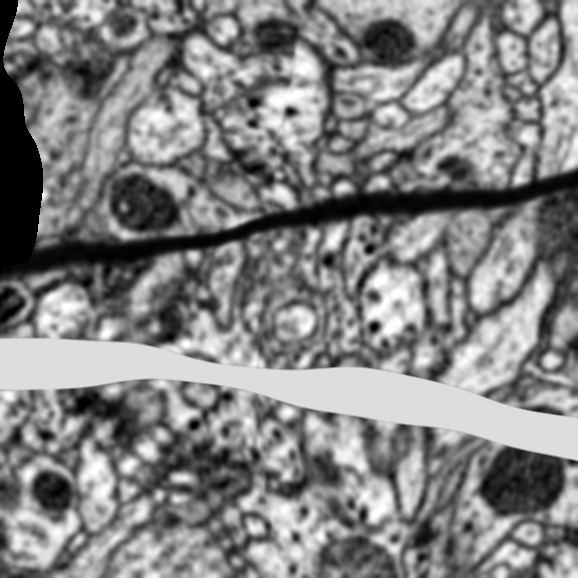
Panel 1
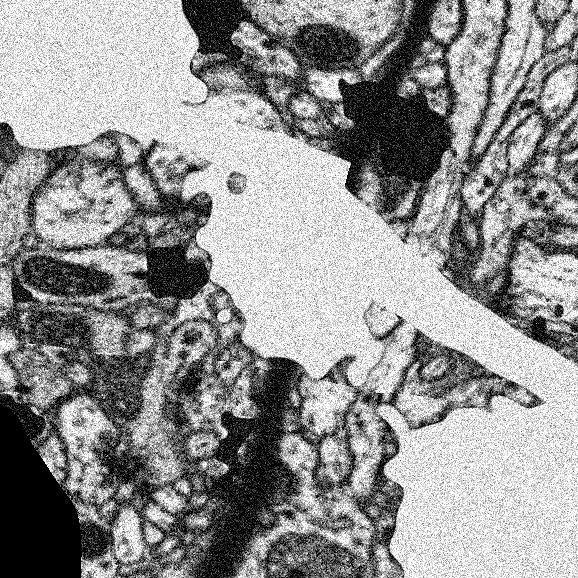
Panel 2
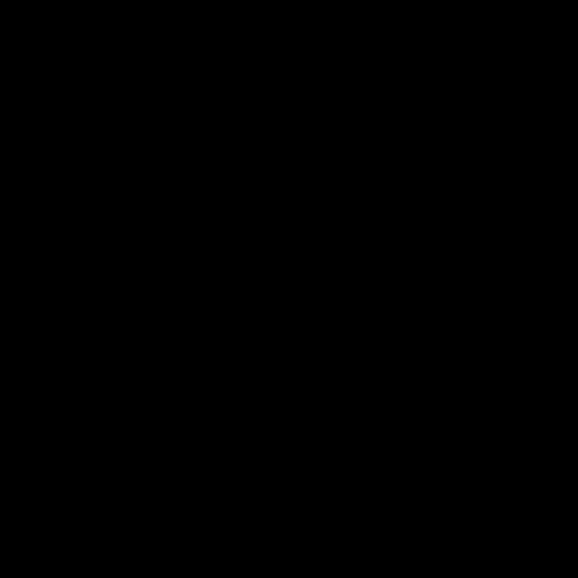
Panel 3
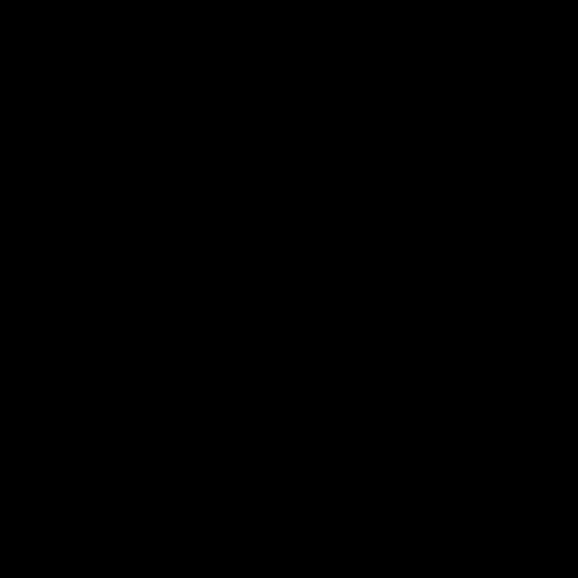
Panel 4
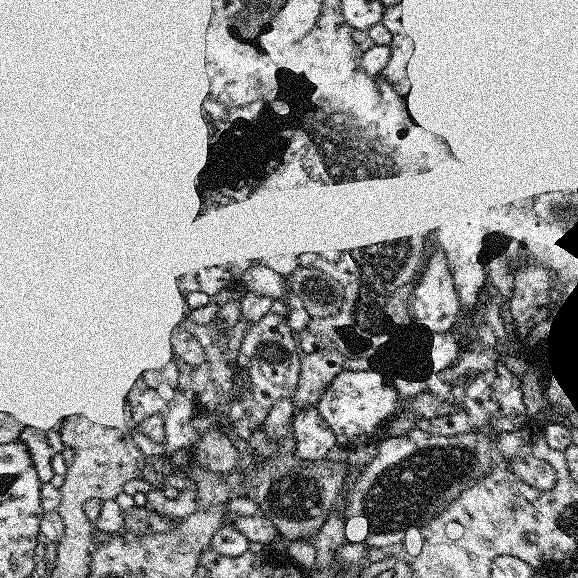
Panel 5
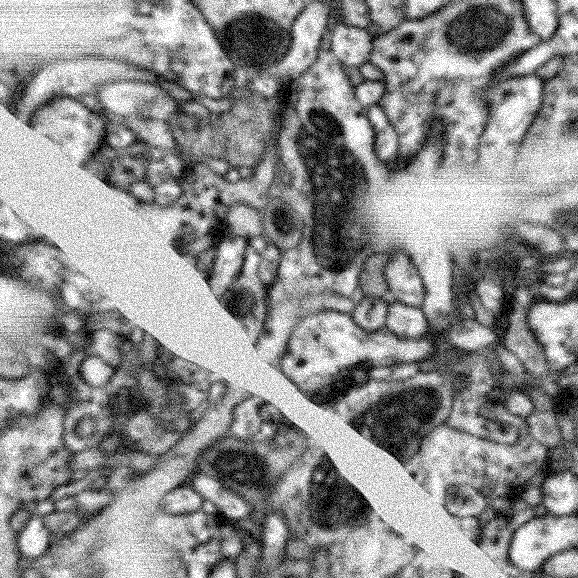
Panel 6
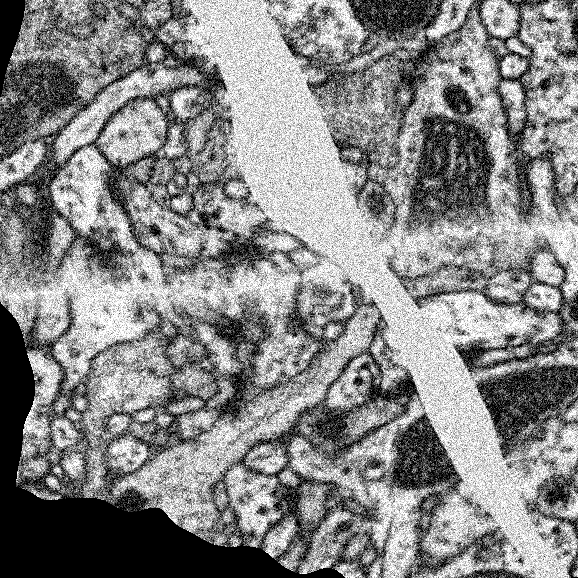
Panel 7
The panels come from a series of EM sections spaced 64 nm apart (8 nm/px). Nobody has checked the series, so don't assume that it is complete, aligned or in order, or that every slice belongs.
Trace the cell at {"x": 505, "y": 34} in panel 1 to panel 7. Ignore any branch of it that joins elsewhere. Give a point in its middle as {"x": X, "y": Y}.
{"x": 501, "y": 19}

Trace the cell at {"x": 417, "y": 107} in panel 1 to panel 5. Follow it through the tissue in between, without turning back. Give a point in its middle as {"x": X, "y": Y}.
{"x": 302, "y": 11}

